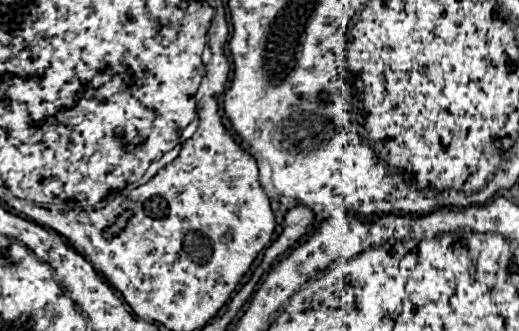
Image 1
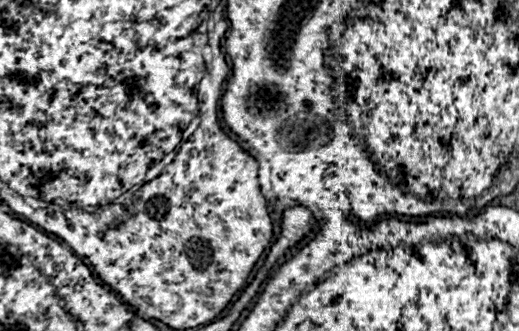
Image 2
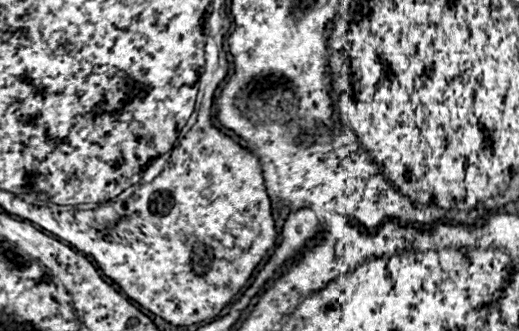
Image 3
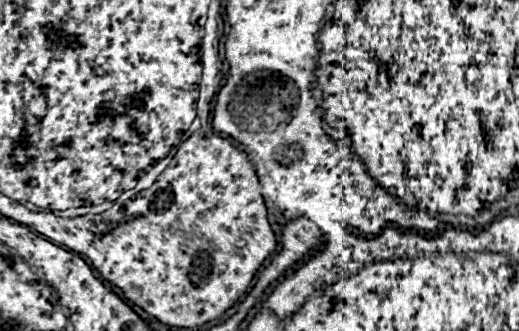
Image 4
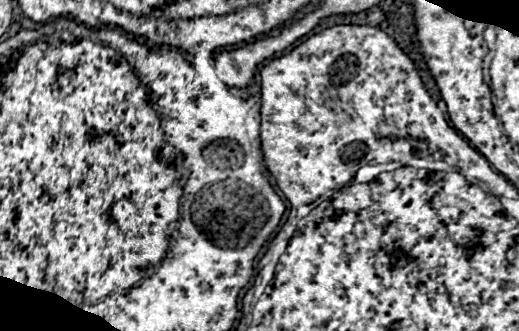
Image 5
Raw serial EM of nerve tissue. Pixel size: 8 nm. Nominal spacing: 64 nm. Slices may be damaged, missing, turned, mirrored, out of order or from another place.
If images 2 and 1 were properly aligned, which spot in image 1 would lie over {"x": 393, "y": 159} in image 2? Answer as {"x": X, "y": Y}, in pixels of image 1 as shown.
{"x": 394, "y": 160}

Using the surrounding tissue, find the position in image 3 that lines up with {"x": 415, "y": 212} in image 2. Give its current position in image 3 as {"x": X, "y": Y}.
{"x": 417, "y": 213}

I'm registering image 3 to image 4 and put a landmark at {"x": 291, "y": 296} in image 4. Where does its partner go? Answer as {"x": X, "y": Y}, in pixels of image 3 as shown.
{"x": 289, "y": 300}

